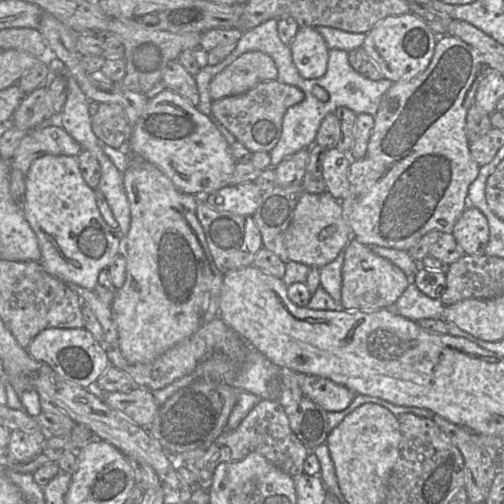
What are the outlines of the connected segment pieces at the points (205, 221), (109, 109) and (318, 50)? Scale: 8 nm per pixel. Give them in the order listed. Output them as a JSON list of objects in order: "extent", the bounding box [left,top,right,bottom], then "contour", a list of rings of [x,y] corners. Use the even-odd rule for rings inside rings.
[{"extent":[197,197,263,273],"contour":[[[203,197],[198,203],[197,218],[203,228],[208,248],[216,267],[226,273],[252,266],[257,252],[263,248],[261,233],[252,216],[217,211]]]},{"extent":[92,103,133,149],"contour":[[[115,103],[99,104],[92,117],[92,131],[106,146],[124,149],[129,145],[133,127],[130,126],[124,108]]]},{"extent":[289,26,330,79],"contour":[[[300,26],[289,47],[303,78],[317,79],[326,73],[330,49],[316,28]]]}]

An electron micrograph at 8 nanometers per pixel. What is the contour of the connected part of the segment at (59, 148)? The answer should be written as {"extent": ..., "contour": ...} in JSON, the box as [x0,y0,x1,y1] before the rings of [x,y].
{"extent":[9,126,83,174],"contour":[[[37,126],[21,140],[9,160],[11,169],[26,174],[30,165],[44,155],[63,155],[77,157],[83,151],[62,127]]]}

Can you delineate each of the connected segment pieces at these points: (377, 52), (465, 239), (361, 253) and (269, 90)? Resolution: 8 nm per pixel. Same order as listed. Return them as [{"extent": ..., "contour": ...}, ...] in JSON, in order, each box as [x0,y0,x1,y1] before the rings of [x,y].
[{"extent":[362,13,439,82],"contour":[[[407,13],[389,16],[367,34],[362,48],[379,68],[385,79],[392,82],[407,80],[421,74],[429,65],[439,37],[417,15]]]},{"extent":[452,206,489,256],"contour":[[[470,206],[455,223],[452,233],[465,255],[482,256],[489,242],[489,225],[485,215]]]},{"extent":[340,239,408,311],"contour":[[[351,239],[345,247],[340,305],[346,311],[376,311],[395,305],[408,287],[405,273],[389,260],[374,253],[370,246]]]},{"extent":[212,80,305,152],"contour":[[[276,80],[262,82],[249,91],[212,101],[212,114],[230,131],[237,142],[242,143],[250,152],[270,152],[278,143],[283,117],[291,106],[305,98],[304,92],[295,86]]]}]

